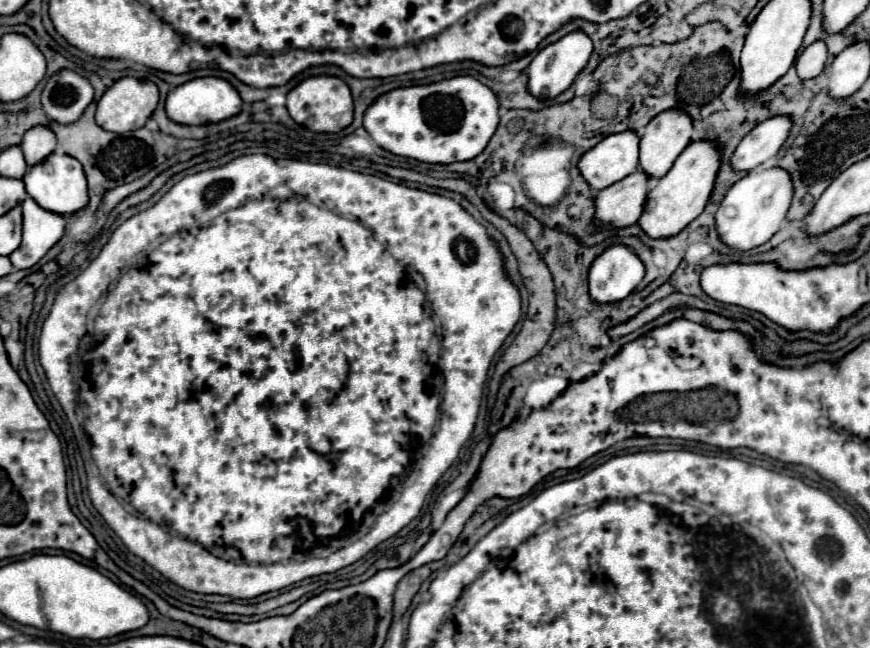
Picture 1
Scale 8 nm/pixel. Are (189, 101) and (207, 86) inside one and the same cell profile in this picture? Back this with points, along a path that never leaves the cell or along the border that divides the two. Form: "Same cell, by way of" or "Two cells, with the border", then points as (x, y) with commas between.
Same cell, by way of (195, 92)

